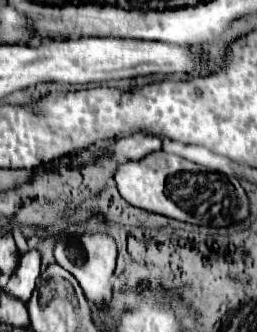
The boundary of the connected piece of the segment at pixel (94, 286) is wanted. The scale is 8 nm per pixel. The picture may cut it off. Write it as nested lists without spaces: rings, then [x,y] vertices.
[[[100,233],[100,235],[86,235],[84,239],[58,239],[58,243],[54,247],[54,257],[60,267],[70,271],[78,279],[84,295],[98,311],[106,311],[106,307],[110,307],[110,303],[112,303],[110,277],[112,277],[114,265],[116,265],[116,247],[114,247],[114,239],[110,239],[110,235]]]

